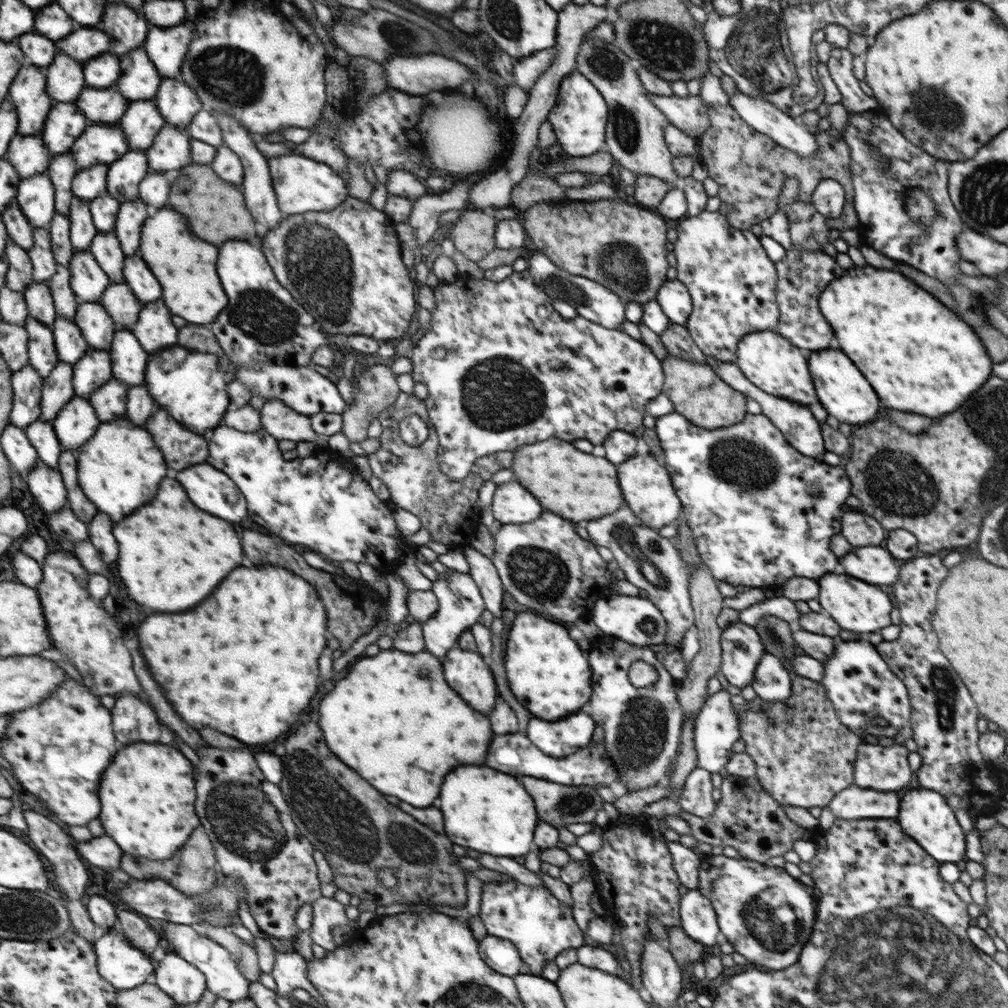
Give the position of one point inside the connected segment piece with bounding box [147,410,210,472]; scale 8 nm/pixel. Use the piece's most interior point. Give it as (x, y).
(182, 448)

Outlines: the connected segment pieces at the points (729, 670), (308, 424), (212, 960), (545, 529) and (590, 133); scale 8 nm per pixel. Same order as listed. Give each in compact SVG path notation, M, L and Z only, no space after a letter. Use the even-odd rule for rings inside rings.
M734 622L722 630L719 637L721 663L719 672L733 691L749 685L753 679L755 665L763 655L763 644L753 630L752 624Z
M266 400L262 410L262 426L277 440L325 443L324 436L313 429L312 417L305 416L283 400Z
M165 920L160 921L166 934L167 941L173 945L175 952L190 964L195 965L201 972L205 973L208 980L208 988L213 990L218 997L227 998L227 1000L231 1002L252 998L250 991L251 981L245 978L245 975L241 973L235 958L233 958L229 950L221 946L218 942L211 940L193 925L177 924Z
M545 510L541 520L532 520L525 524L502 524L492 531L494 540L493 566L505 588L505 592L521 604L526 610L531 608L541 616L549 616L553 620L573 624L579 616L586 616L593 608L594 602L609 597L609 580L611 574L605 568L605 562L595 552L591 541L581 540L575 534L573 522L555 516Z
M573 70L561 79L556 102L549 109L546 121L552 126L556 142L565 154L586 157L603 146L603 130L608 124L608 106L592 82Z

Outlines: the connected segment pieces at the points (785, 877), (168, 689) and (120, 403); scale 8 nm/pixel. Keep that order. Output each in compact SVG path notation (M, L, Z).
M715 850L700 856L696 889L711 902L719 932L747 963L765 966L763 970L783 971L799 959L800 951L808 942L816 922L815 900L807 892L807 887L791 878L786 871L783 872L783 867L769 867L751 859L736 860Z
M237 568L197 610L155 614L139 626L139 642L149 672L163 686L169 704L195 730L213 728L237 740L263 748L285 734L309 706L319 688L319 656L327 646L327 608L311 582L285 568Z
M115 378L89 397L89 402L97 410L97 416L102 423L126 416L128 400L129 386L125 386L125 382Z

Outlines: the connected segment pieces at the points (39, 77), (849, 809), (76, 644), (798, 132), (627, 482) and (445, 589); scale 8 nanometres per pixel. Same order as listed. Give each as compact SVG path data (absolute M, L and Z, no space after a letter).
M31 64L23 67L8 96L11 96L13 104L17 104L20 117L18 134L40 135L54 106L48 92L47 69Z
M849 785L833 795L826 807L835 819L891 819L897 817L899 799L898 792Z
M64 550L49 552L42 569L44 579L37 589L55 649L67 655L82 675L84 684L96 696L120 697L122 694L131 694L145 700L147 694L133 670L133 656L125 646L125 634L121 632L121 626L113 614L101 608L95 598L91 598L87 590L89 574L79 558Z
M733 93L728 96L730 107L737 112L737 115L743 122L746 122L751 129L755 129L757 133L764 133L765 136L781 145L784 149L789 149L801 157L813 157L817 151L817 140L813 138L813 134L800 121L793 119L781 110L777 109L773 104L761 99L761 97L752 97L747 93Z
M633 455L617 466L617 476L621 476L621 492L625 492L625 502L633 508L633 515L647 527L658 529L673 522L679 516L679 500L676 490L669 482L666 468L659 466L651 456Z
M439 568L437 579L433 581L430 590L435 594L439 606L435 614L420 625L420 629L424 640L424 650L439 658L447 650L456 646L459 634L463 630L468 630L472 624L477 623L477 618L484 610L484 602L471 576L455 570Z

